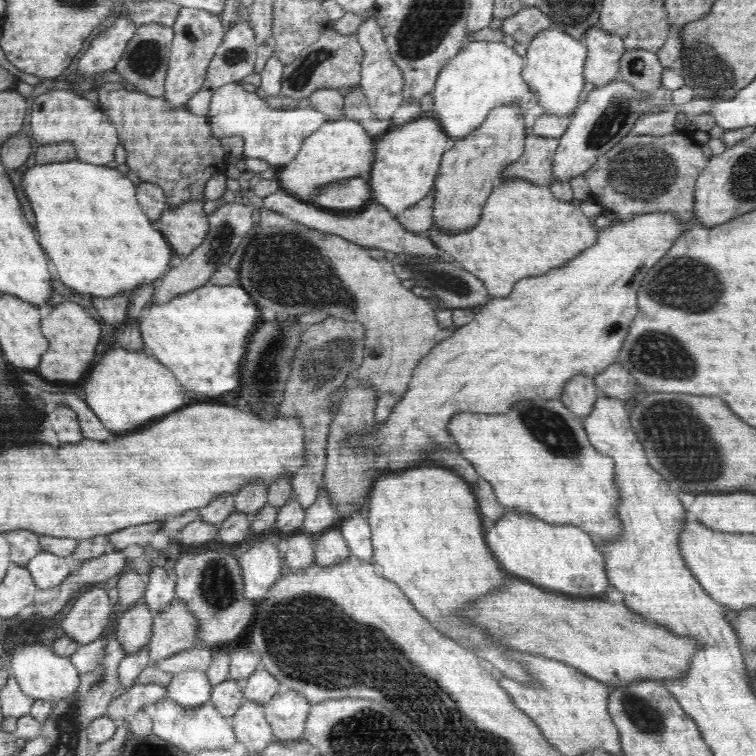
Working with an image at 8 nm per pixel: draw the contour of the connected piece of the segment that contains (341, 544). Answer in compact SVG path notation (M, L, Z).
M332 527L317 536L314 554L316 565L327 567L346 560L351 550L346 545L341 530L338 527Z

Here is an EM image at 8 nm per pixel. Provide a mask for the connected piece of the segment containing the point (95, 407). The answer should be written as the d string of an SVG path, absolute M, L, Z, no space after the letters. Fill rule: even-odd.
M116 346L105 351L102 360L92 366L79 385L81 395L102 424L120 434L136 430L134 426L154 422L156 418L166 416L164 412L180 410L186 404L184 396L188 396L172 370L158 359L146 355L145 351Z

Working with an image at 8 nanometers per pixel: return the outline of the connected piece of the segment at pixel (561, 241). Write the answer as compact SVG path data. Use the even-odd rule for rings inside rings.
M527 136L522 156L502 172L501 179L487 198L482 216L474 228L458 234L447 234L433 223L424 233L440 250L450 254L462 269L479 278L487 288L489 296L493 298L506 298L521 278L535 277L561 267L597 241L599 231L596 230L591 218L584 215L578 205L558 200L550 190L549 184L553 181L554 153L558 145L558 138Z

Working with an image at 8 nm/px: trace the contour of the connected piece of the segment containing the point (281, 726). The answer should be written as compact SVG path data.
M284 689L262 704L275 740L293 742L301 739L311 705L304 695Z

